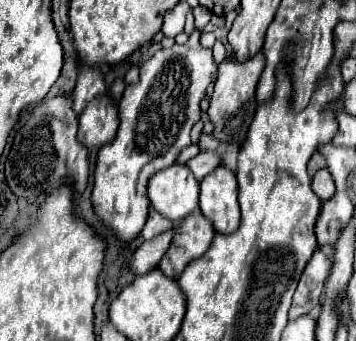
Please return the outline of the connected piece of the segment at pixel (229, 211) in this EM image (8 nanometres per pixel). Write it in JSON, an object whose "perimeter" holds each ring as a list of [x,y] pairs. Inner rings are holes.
{"perimeter":[[[219,165],[201,181],[199,207],[217,233],[233,233],[239,227],[237,179],[225,165]]]}

